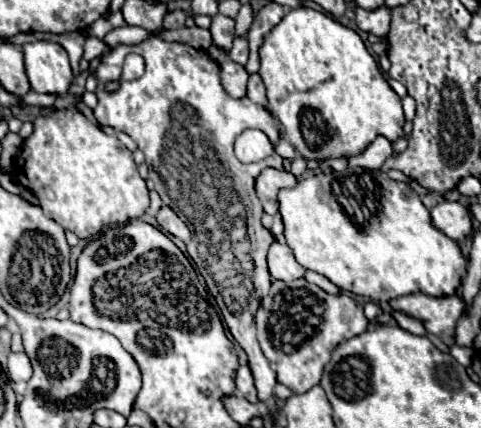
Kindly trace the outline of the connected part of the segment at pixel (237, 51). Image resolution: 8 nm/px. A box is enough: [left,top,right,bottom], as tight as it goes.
[229,36,249,64]

